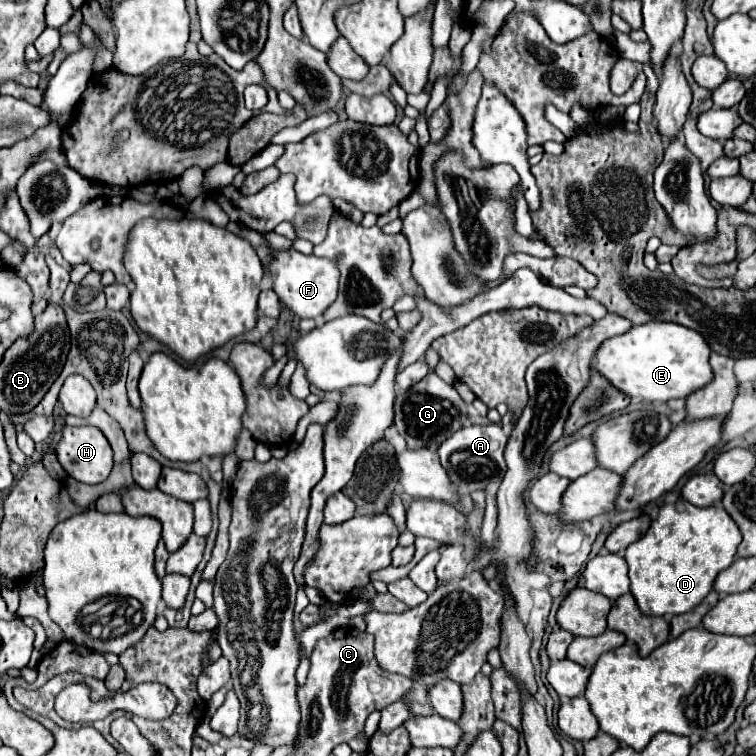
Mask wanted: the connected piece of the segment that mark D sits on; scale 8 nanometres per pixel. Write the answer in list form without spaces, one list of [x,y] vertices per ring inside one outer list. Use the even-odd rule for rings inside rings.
[[[684,499],[675,504],[661,507],[657,519],[651,523],[649,531],[625,549],[625,561],[629,565],[631,593],[643,615],[681,615],[697,607],[713,589],[713,581],[719,571],[733,563],[737,545],[741,543],[741,531],[737,523],[721,509],[721,505],[695,507]]]

